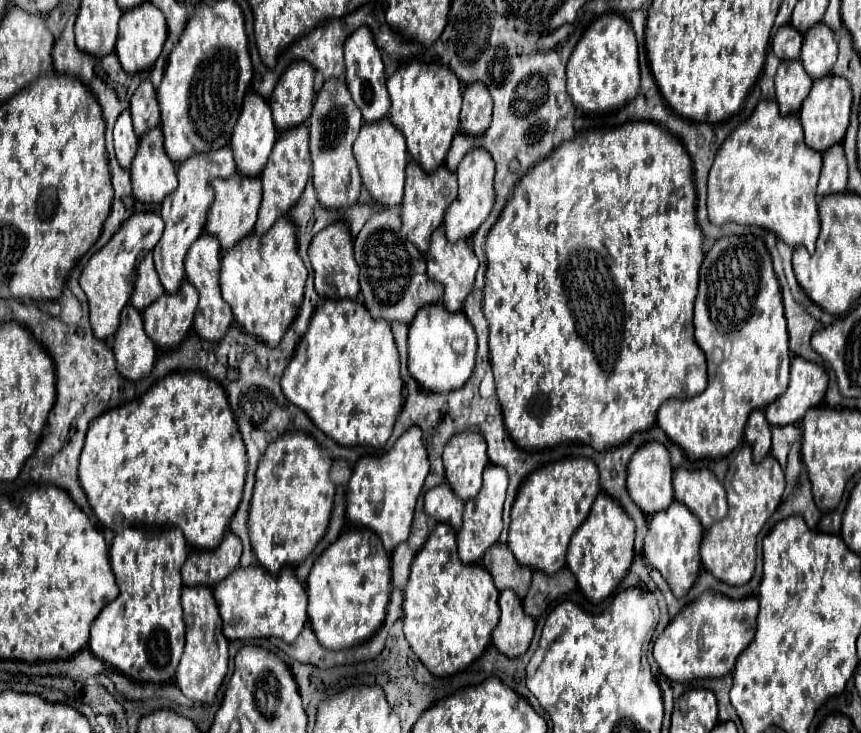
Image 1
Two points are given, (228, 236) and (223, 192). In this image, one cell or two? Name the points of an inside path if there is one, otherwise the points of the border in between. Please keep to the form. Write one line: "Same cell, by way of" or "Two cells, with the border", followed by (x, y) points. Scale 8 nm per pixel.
Same cell, by way of (234, 215)

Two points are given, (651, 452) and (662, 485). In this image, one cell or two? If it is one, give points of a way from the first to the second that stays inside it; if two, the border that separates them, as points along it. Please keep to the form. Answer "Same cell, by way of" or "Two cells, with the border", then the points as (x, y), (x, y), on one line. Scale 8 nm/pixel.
Same cell, by way of (644, 470)

